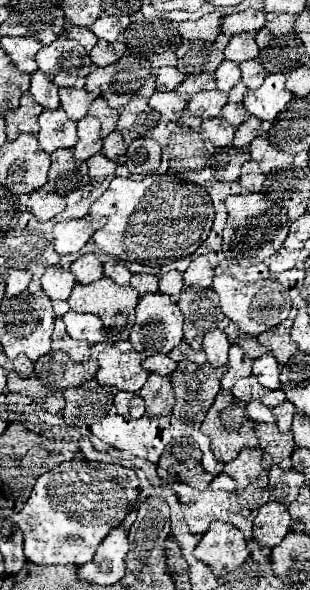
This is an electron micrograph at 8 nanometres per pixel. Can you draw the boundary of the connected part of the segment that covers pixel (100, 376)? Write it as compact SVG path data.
M108 346L98 356L100 370L96 373L96 380L102 386L119 391L138 392L150 374L140 366L140 362L142 358L136 350L122 352L116 346Z

